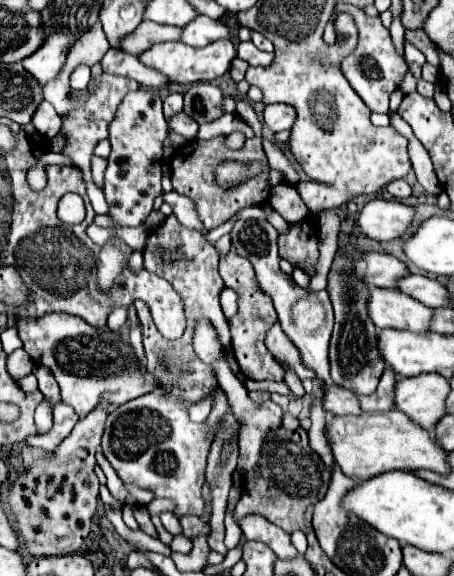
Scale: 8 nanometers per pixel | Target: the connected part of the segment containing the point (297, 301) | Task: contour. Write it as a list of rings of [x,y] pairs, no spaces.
[[[248,219],[236,221],[232,227],[232,247],[240,257],[246,257],[256,271],[256,279],[262,291],[266,291],[274,299],[274,307],[278,311],[278,321],[282,331],[288,339],[298,347],[304,367],[316,373],[316,379],[324,383],[324,387],[332,387],[334,381],[330,379],[330,361],[328,361],[328,341],[334,325],[332,305],[326,291],[306,291],[298,287],[290,275],[280,269],[280,255],[278,255],[278,233],[268,221]]]

